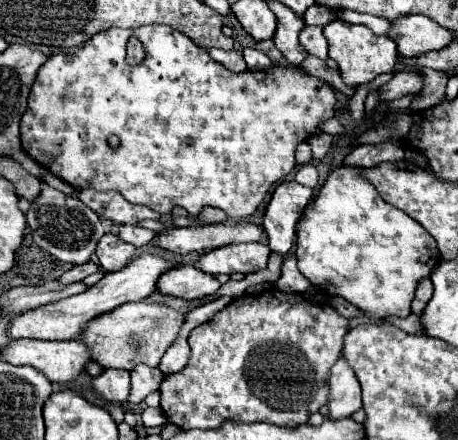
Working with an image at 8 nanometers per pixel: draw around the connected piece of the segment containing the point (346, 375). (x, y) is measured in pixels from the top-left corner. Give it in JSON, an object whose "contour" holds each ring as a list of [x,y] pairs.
{"contour":[[[340,357],[330,373],[330,403],[328,403],[330,417],[346,419],[360,407],[362,407],[360,383],[352,367],[346,363],[346,359]]]}

